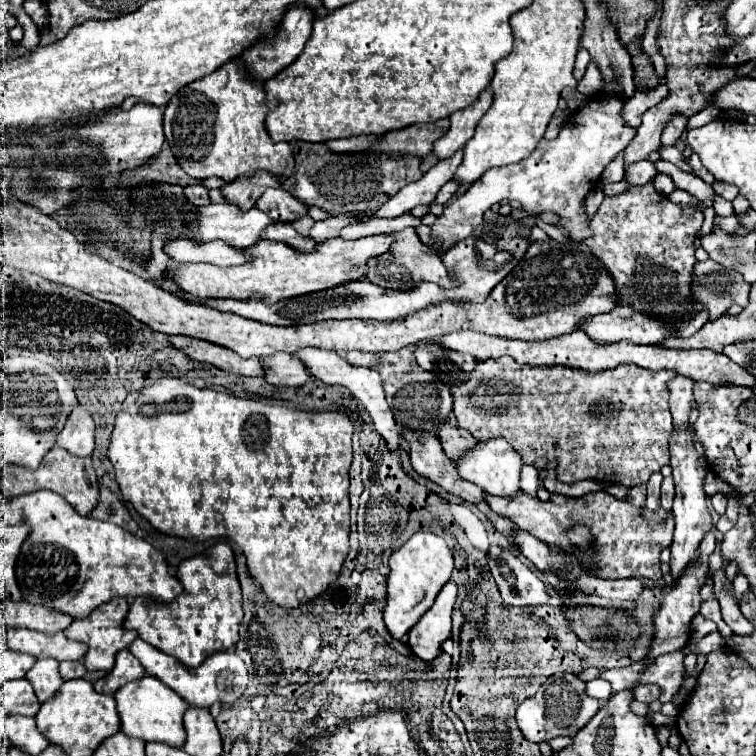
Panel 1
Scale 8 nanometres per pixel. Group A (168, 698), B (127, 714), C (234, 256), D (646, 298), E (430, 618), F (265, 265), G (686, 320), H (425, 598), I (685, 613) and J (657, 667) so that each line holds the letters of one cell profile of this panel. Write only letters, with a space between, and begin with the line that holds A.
A B
C
D G
E
F
H
I
J

